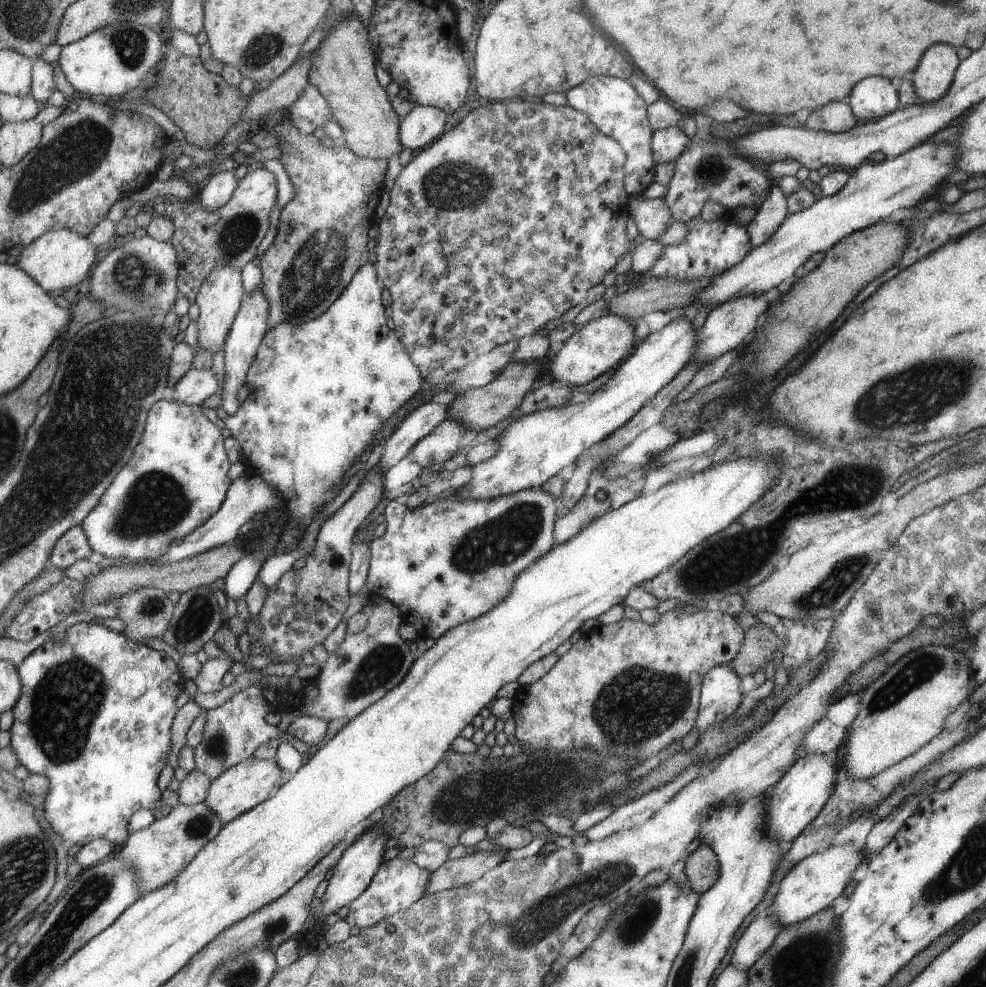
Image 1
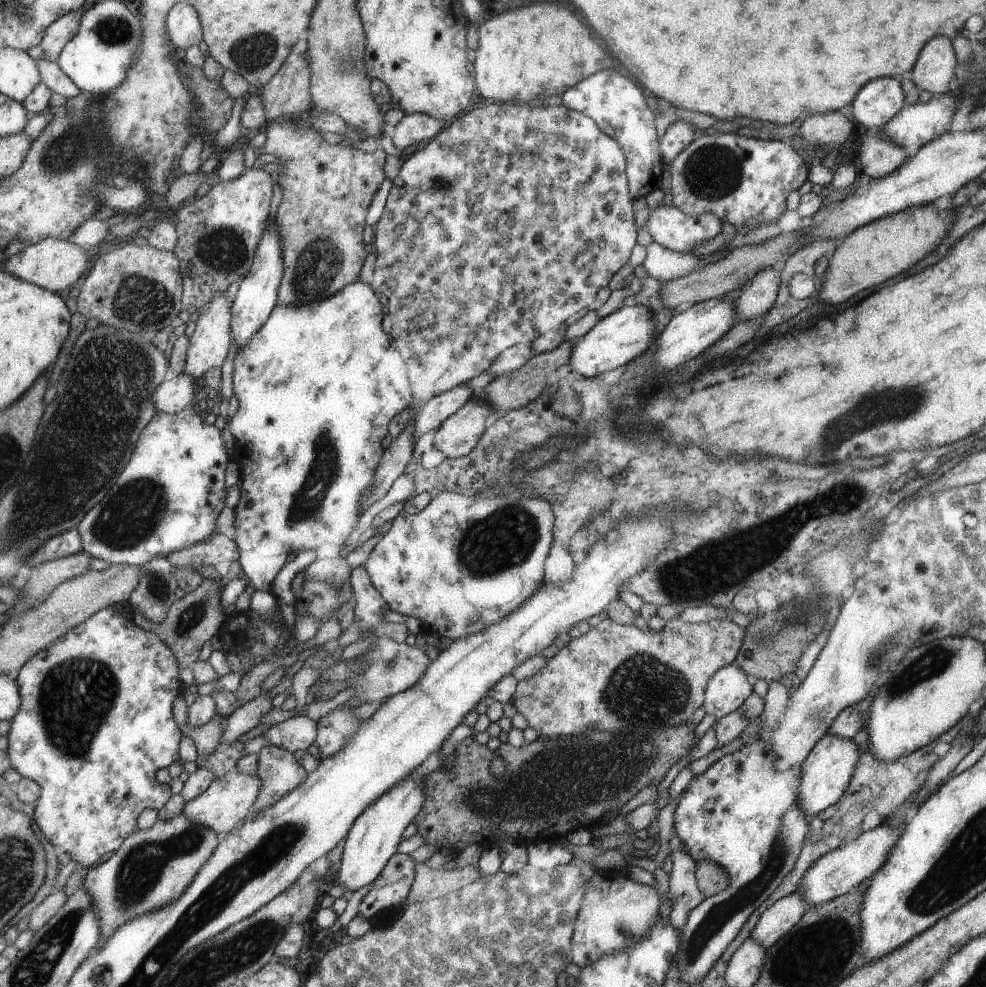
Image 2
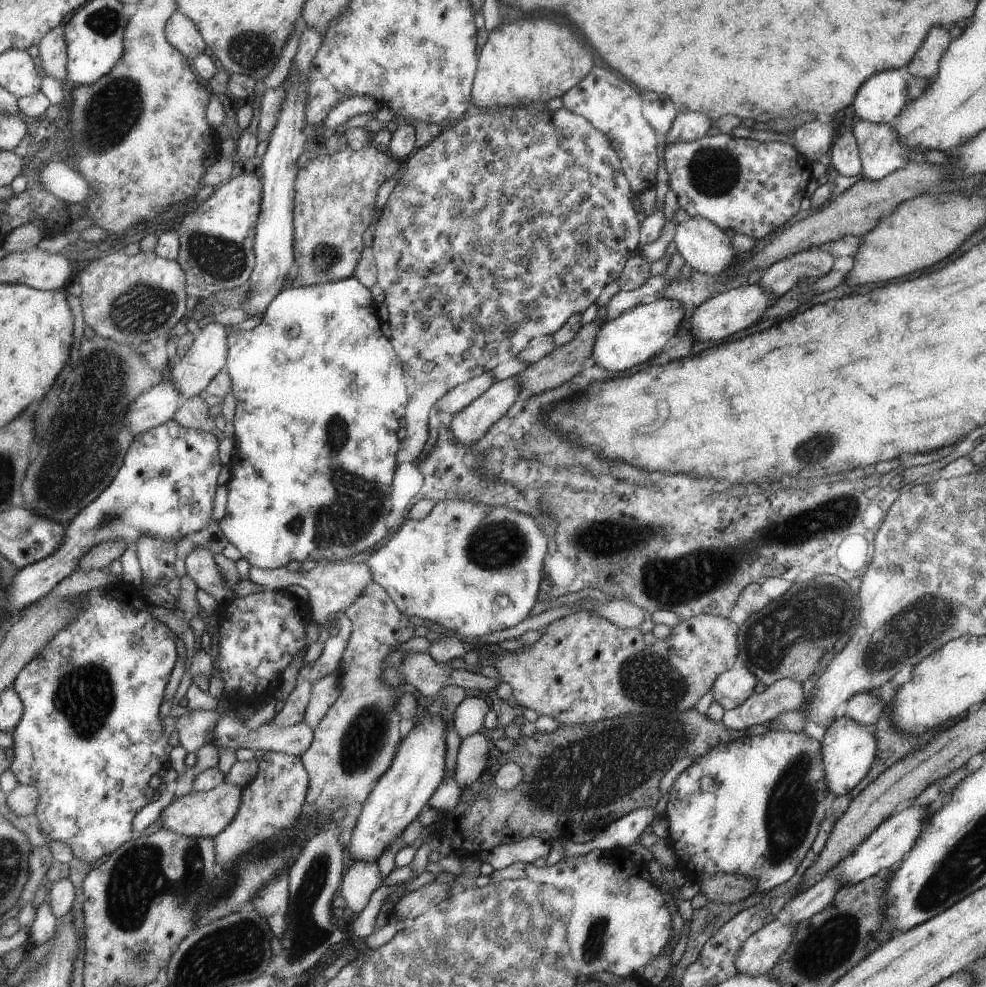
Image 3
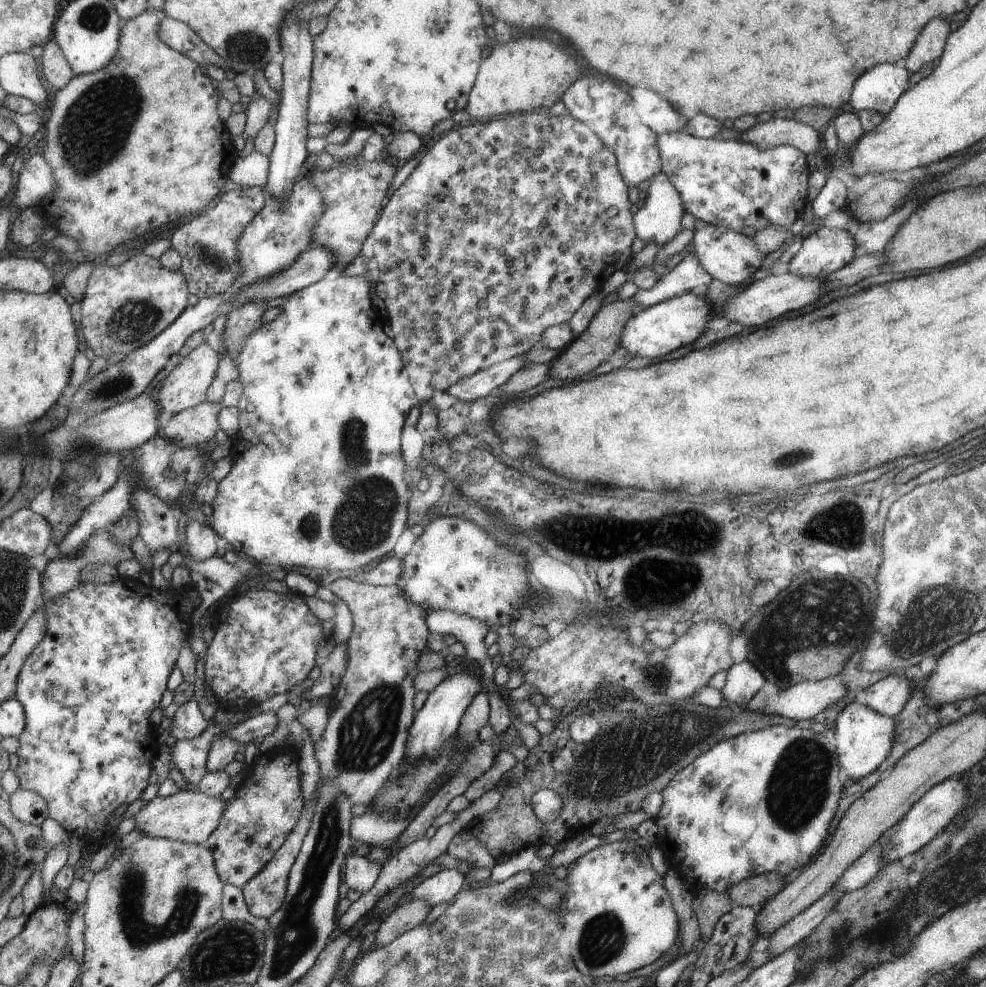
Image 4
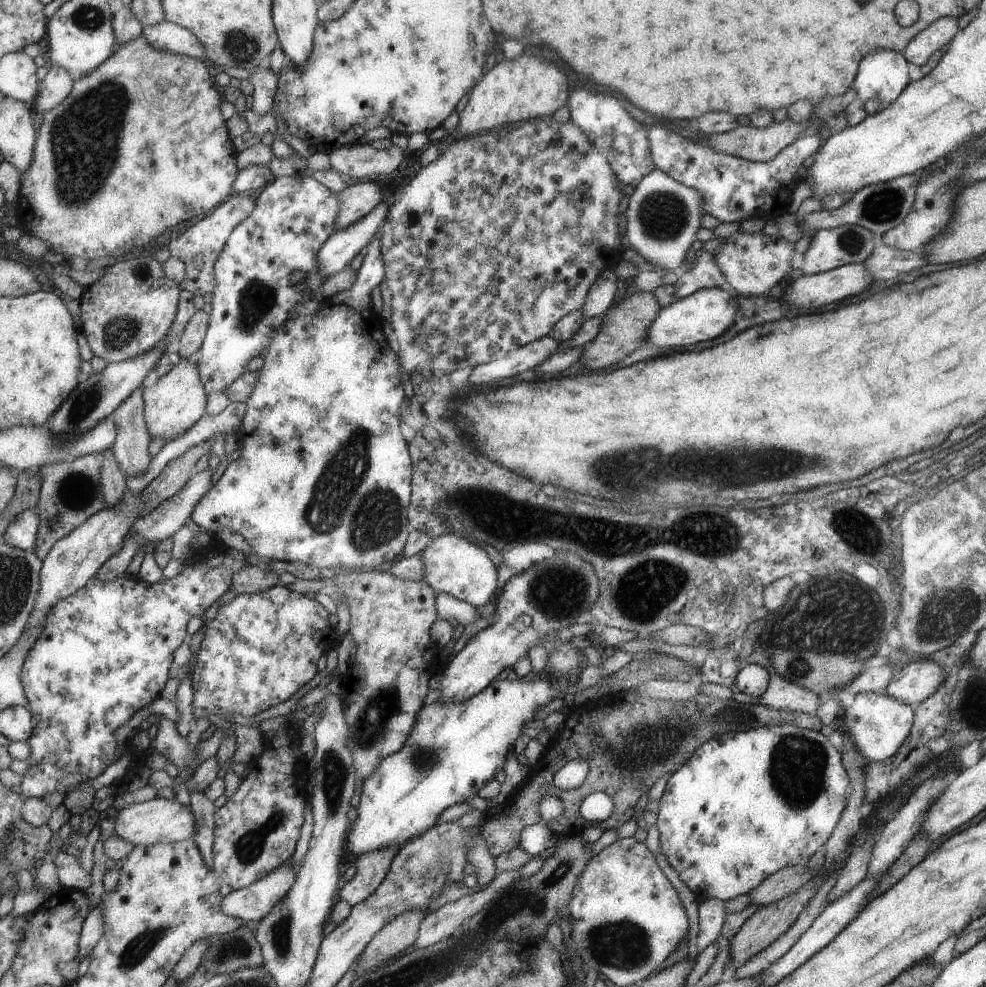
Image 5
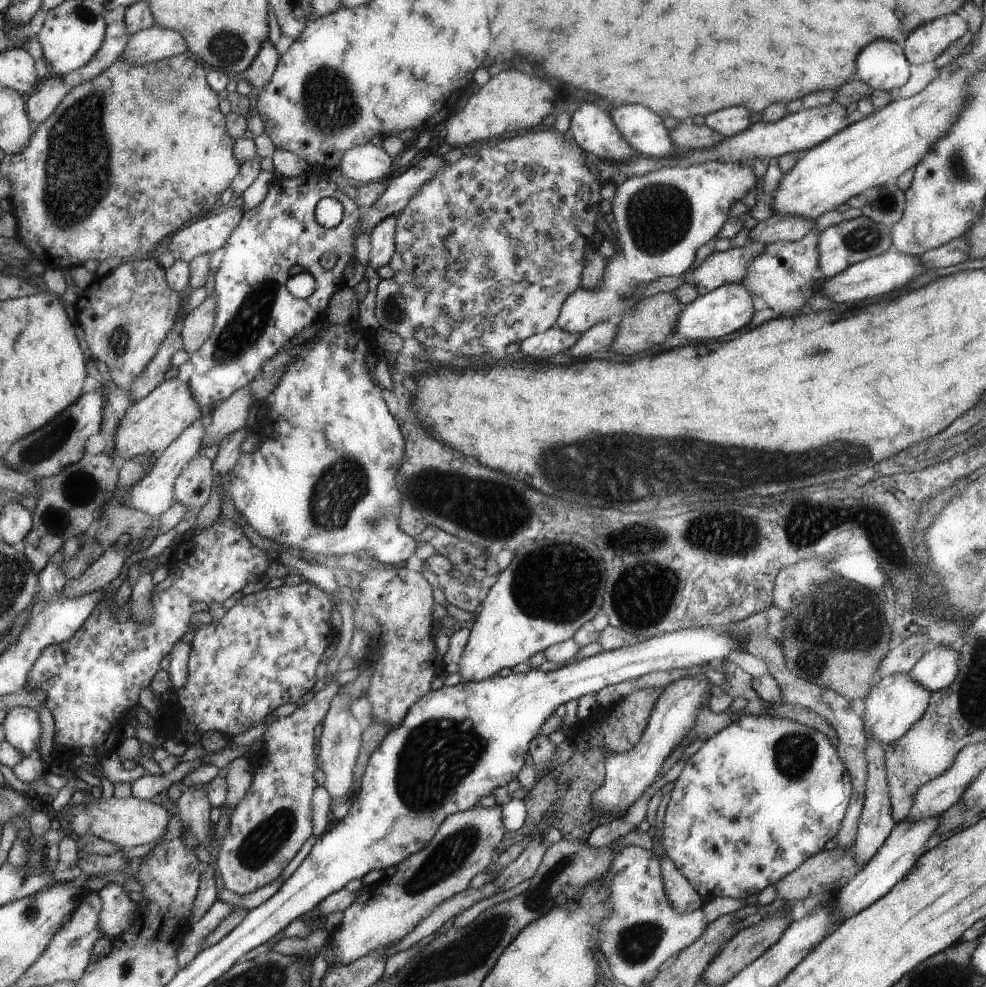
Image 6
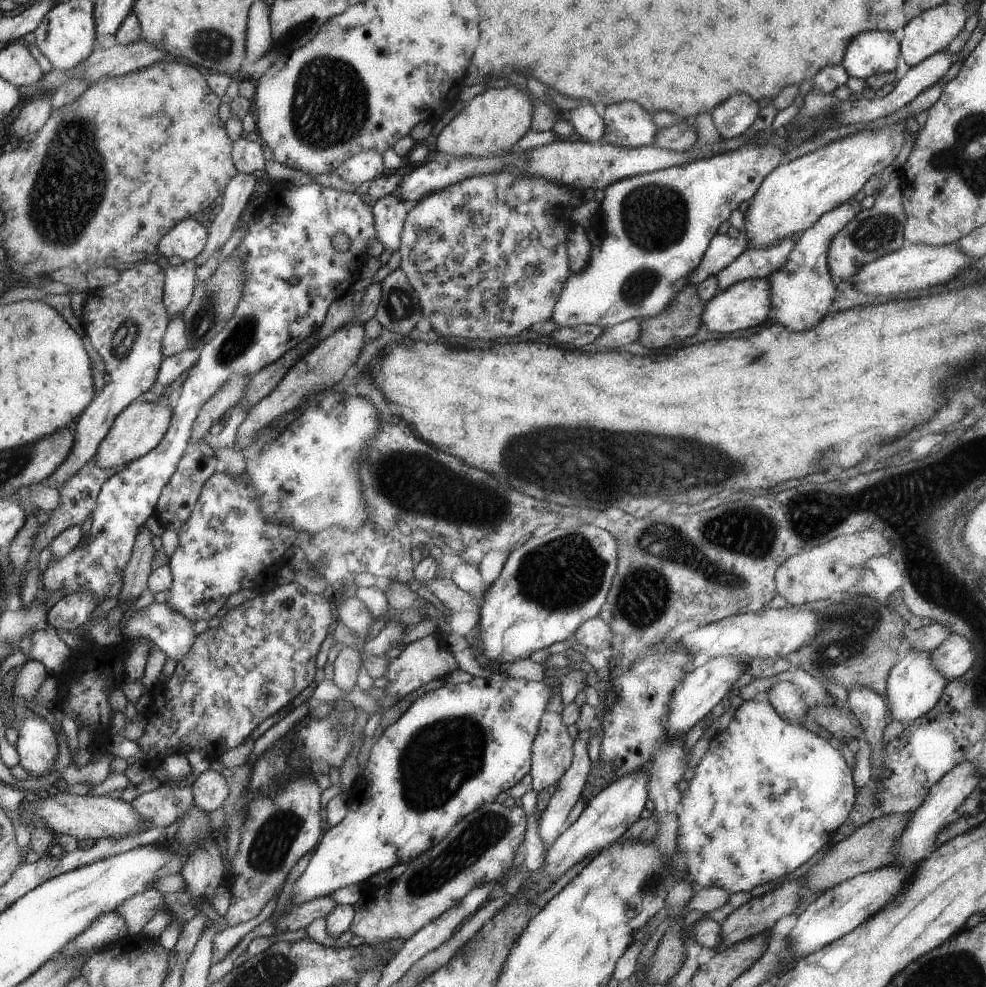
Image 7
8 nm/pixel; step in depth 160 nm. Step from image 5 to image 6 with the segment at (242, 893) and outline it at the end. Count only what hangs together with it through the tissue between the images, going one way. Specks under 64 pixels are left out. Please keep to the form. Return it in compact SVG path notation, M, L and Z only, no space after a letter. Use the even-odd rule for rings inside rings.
M221 899L206 912L206 915L196 923L191 924L184 935L183 946L179 949L179 966L187 968L203 952L206 938L219 928L219 925L234 911L232 904Z

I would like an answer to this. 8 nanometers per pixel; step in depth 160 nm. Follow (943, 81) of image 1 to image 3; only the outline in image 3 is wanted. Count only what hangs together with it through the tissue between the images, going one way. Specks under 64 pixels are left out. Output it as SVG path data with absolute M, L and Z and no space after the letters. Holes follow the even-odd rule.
M939 26L931 28L914 57L903 68L911 77L932 80L934 74L938 72L938 62L941 60L942 54L946 52L951 39L945 28L939 28Z

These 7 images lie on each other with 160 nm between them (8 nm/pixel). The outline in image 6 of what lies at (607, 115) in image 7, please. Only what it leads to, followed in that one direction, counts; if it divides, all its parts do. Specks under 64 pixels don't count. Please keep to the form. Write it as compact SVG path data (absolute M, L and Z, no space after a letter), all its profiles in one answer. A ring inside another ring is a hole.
M623 104L612 108L610 117L637 154L667 158L683 152L671 142L669 130L663 127L661 118L645 106Z

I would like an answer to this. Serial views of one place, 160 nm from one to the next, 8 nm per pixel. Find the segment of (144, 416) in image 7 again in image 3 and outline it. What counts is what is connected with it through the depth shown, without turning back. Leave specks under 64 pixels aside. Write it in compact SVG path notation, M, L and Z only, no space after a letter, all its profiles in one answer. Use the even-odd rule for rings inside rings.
M211 320L211 324L202 324L202 329L199 334L196 335L194 345L189 349L189 352L173 366L171 371L171 382L181 391L183 401L199 396L203 390L214 381L214 378L223 370L226 369L228 361L228 350L229 350L229 328L227 326L221 326Z

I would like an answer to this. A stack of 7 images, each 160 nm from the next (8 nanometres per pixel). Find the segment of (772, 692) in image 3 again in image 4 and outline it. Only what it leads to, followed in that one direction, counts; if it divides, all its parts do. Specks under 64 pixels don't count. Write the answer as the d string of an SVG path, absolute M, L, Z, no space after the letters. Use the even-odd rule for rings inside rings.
M829 676L818 681L801 681L789 688L779 690L775 706L769 710L765 704L761 711L791 720L811 719L818 712L841 700L847 687L839 676Z

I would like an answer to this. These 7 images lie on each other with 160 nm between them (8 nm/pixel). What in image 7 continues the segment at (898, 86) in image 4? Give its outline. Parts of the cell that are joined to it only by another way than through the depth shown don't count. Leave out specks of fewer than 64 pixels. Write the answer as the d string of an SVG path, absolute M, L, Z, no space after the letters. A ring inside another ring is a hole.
M861 31L846 44L841 66L848 76L865 80L877 73L895 69L900 53L900 42L889 31Z

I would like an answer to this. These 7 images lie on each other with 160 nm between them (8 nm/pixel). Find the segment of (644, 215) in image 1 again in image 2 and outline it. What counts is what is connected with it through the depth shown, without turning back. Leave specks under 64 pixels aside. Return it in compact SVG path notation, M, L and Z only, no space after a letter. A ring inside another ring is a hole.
M673 205L649 210L645 221L645 230L653 243L681 254L687 254L693 246L713 238L719 232L719 226L719 218L711 212L691 217Z

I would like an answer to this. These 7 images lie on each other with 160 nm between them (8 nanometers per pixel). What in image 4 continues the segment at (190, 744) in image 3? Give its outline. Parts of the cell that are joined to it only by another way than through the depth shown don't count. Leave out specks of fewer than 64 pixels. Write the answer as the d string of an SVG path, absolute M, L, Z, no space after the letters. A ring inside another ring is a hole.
M197 697L191 698L190 701L179 706L173 719L172 730L168 732L179 741L183 739L189 740L203 734L209 723L211 723L211 719L207 720L203 716Z

